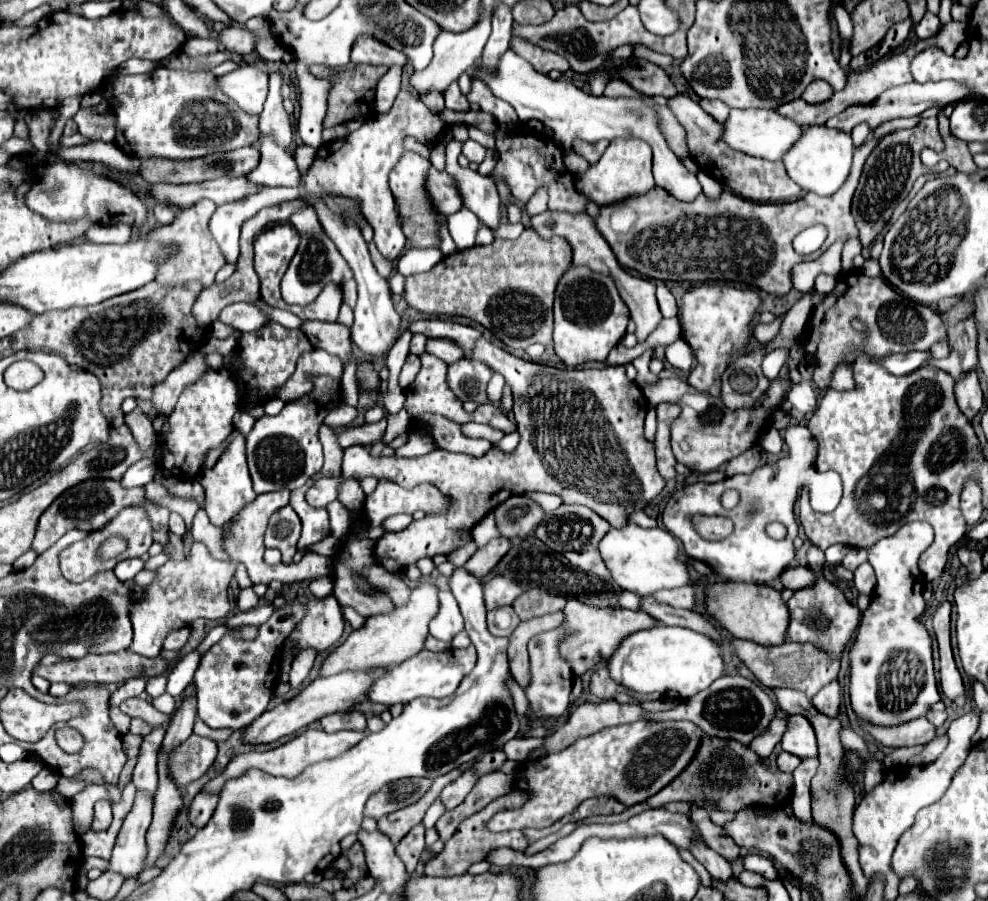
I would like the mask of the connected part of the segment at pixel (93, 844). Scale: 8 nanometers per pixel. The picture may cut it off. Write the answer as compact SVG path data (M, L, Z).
M113 804L113 824L109 826L109 830L101 830L101 832L89 830L79 838L83 854L85 856L99 856L103 860L109 860L115 838L117 838L117 832L121 828L121 822L123 822L123 806Z

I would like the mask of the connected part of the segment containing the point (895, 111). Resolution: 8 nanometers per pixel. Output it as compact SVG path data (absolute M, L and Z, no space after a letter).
M941 80L941 82L929 82L929 84L917 84L917 82L909 82L909 84L903 84L903 86L897 86L897 88L891 88L889 92L883 92L873 104L857 104L857 106L849 106L845 112L841 112L839 116L833 116L827 120L827 126L829 128L839 128L847 134L851 134L851 130L857 126L857 124L867 124L871 130L875 130L877 126L881 126L883 122L889 122L889 120L895 120L895 118L911 118L911 116L917 116L921 112L925 112L927 108L933 108L933 106L947 106L947 104L953 104L953 102L959 102L963 100L965 96L969 96L969 88L963 86L963 84L957 84L953 80Z

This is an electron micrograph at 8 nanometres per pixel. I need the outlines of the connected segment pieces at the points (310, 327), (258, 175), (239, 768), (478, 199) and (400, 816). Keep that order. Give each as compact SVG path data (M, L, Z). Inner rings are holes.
M305 320L301 330L311 340L313 348L321 348L331 356L339 356L343 368L349 364L353 344L349 340L349 328L339 322L319 322L319 320Z
M263 138L261 140L261 162L259 166L247 174L247 180L255 184L265 186L297 186L301 172L297 170L297 164L293 156L273 144L273 140Z
M305 730L301 732L297 738L289 740L287 744L283 746L277 746L273 750L265 750L265 752L245 752L245 754L239 754L237 758L233 758L229 762L229 766L225 768L225 772L213 780L209 780L203 790L205 792L217 792L225 780L233 778L233 776L239 776L241 772L249 770L249 768L261 768L263 772L267 774L277 774L277 776L285 776L285 778L295 778L299 776L309 764L315 764L315 762L321 762L321 760L329 760L329 758L337 758L339 754L347 752L349 748L353 748L357 742L361 742L365 738L365 732L349 732L349 730L343 730L343 732L335 732L335 734L327 734L323 730Z
M451 140L445 148L445 172L453 176L463 206L469 208L483 224L495 230L501 218L499 194L495 182L489 176L481 176L479 172L461 168L457 162L459 154L461 154L461 142Z
M453 770L453 772L445 774L445 776L435 778L431 790L421 798L421 802L411 804L409 808L403 808L403 810L397 810L397 812L393 812L393 814L387 814L387 816L379 818L379 820L377 820L379 830L385 832L385 834L393 840L393 844L399 844L401 838L403 838L413 826L417 826L417 824L423 820L427 808L429 808L429 806L433 804L433 800L441 794L441 790L443 790L451 780L455 780L459 774L461 774L461 770Z

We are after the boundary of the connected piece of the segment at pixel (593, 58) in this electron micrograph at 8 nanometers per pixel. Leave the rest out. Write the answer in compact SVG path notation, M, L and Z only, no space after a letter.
M569 4L563 6L555 12L553 20L545 22L543 26L513 26L513 34L521 36L525 40L529 40L531 44L537 44L545 50L553 50L561 56L565 56L565 60L571 64L571 70L575 72L591 72L597 70L605 64L605 60L609 58L609 50L621 46L621 44L645 44L647 48L673 56L677 60L685 58L687 52L687 42L685 42L685 32L677 30L671 36L653 36L651 32L645 30L645 26L639 20L639 12L635 6L627 6L623 12L619 12L615 18L607 20L607 22L589 22L577 4Z

